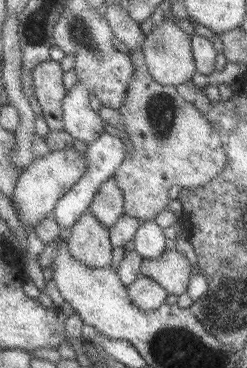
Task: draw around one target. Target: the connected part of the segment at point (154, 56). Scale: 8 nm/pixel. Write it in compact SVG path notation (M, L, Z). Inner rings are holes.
M169 19L156 24L145 35L143 51L152 78L162 85L179 87L192 81L194 74L198 71L192 50L192 35L184 32L181 27L176 26Z

